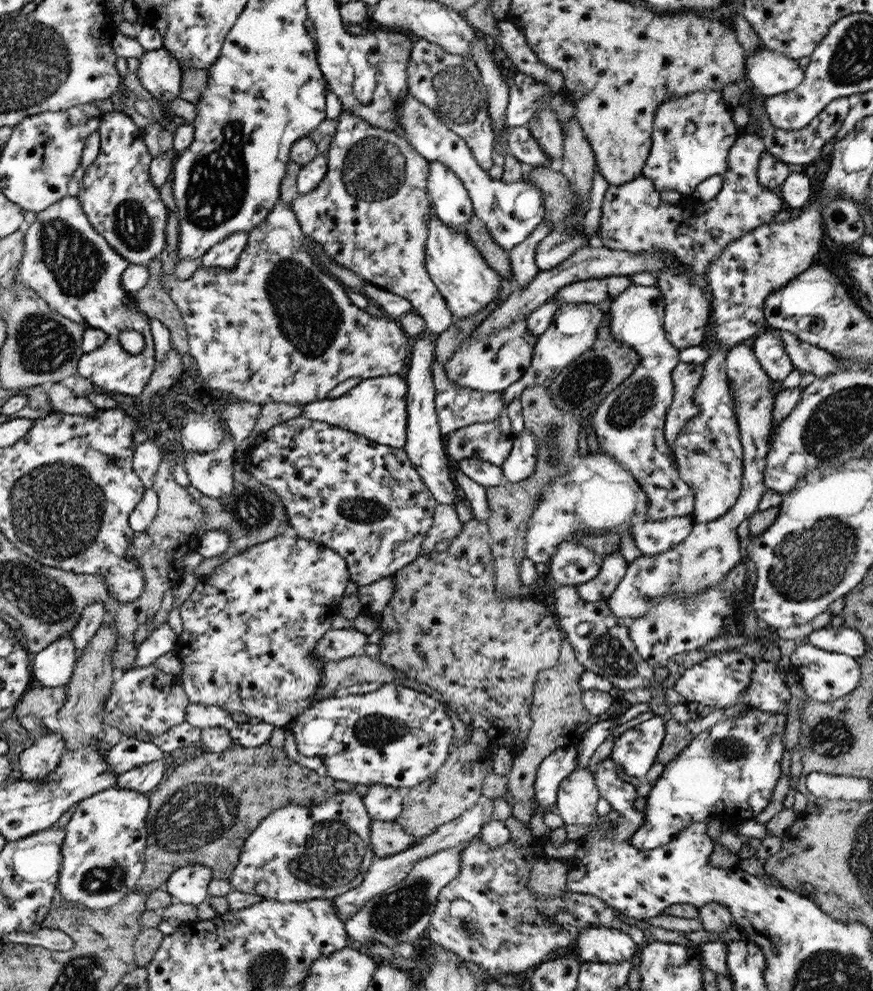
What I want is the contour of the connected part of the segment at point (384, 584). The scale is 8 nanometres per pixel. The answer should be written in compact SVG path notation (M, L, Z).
M395 574L373 582L372 585L358 588L356 596L362 604L364 613L378 617L391 604L396 594Z

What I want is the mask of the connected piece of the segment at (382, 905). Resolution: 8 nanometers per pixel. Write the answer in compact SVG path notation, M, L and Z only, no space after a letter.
M480 834L477 836L469 840L469 842L451 846L446 850L437 850L436 854L429 854L416 863L408 877L369 898L347 920L347 936L351 937L356 942L356 945L360 947L363 947L365 942L370 941L380 942L392 949L397 948L397 945L402 942L414 946L416 940L428 928L428 922L431 922L430 914L435 912L439 893L450 886L450 882L454 881L460 874L463 848L467 847L472 841L481 839Z

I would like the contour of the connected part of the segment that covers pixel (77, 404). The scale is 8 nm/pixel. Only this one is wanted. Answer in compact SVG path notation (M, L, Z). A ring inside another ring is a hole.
M53 383L46 386L46 390L56 413L81 414L91 418L100 410L86 397L76 397L68 383Z

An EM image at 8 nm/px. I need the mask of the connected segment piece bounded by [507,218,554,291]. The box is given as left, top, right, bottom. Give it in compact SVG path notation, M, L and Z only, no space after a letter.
M544 218L527 241L507 252L513 270L512 286L516 291L524 288L541 271L535 263L535 251L553 229L553 226Z

